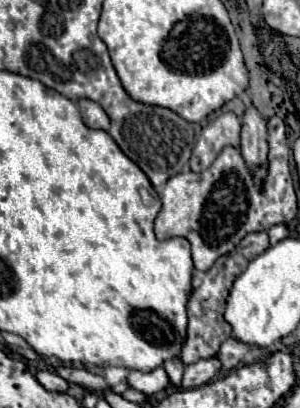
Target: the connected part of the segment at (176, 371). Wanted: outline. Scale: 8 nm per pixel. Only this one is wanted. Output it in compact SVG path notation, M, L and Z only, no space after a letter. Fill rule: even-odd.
M179 359L165 361L165 363L163 363L163 369L167 371L167 375L169 375L169 379L171 379L171 385L177 387L177 385L181 383L181 377L183 377L183 371L185 371L183 361L179 361Z

